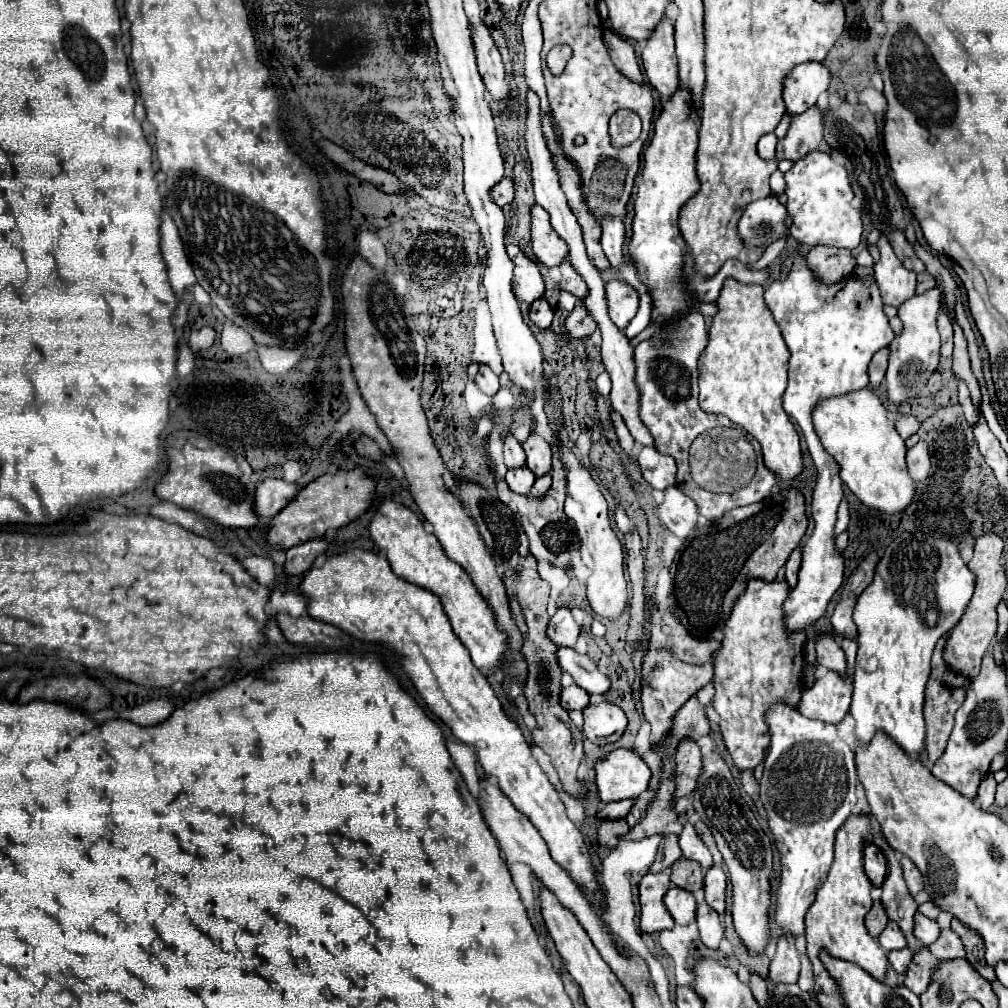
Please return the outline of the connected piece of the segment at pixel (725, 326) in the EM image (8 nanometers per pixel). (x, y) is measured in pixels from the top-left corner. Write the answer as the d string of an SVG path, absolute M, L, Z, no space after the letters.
M732 278L724 282L724 290L720 292L716 304L718 314L712 318L712 326L708 328L710 340L708 346L700 358L700 406L714 414L728 416L734 424L742 426L746 432L750 432L762 446L764 466L774 472L780 480L794 480L802 474L802 452L800 452L800 440L796 434L794 424L790 422L788 414L782 410L782 394L786 390L788 380L788 360L790 350L784 346L784 338L780 334L780 328L776 326L776 320L772 318L772 312L768 310L764 298L762 286L742 284Z

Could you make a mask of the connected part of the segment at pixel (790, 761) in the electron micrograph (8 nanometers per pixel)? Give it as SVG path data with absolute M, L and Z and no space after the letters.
M776 704L768 710L770 726L770 754L764 762L764 774L760 780L760 798L768 812L768 824L776 838L776 846L782 862L782 878L776 898L774 918L782 932L800 936L804 932L804 916L816 898L816 890L822 886L834 858L834 836L838 828L848 820L856 806L856 766L854 752L838 736L834 724L812 722L790 706Z

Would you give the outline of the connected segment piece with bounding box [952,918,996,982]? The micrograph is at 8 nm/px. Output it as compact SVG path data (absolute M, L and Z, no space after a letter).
M952 918L952 930L956 930L956 934L960 934L960 938L964 938L964 946L968 950L968 962L972 966L976 966L976 970L986 980L992 982L992 978L996 978L996 976L994 976L994 968L988 966L984 960L984 940L974 930L964 926L958 918Z

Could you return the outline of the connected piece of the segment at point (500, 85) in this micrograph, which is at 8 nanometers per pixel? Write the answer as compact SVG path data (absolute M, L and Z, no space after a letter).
M478 24L478 28L472 28L474 40L476 40L476 60L480 76L490 92L490 96L496 102L504 102L510 96L510 82L506 80L506 70L502 64L502 56L486 28L486 24Z

